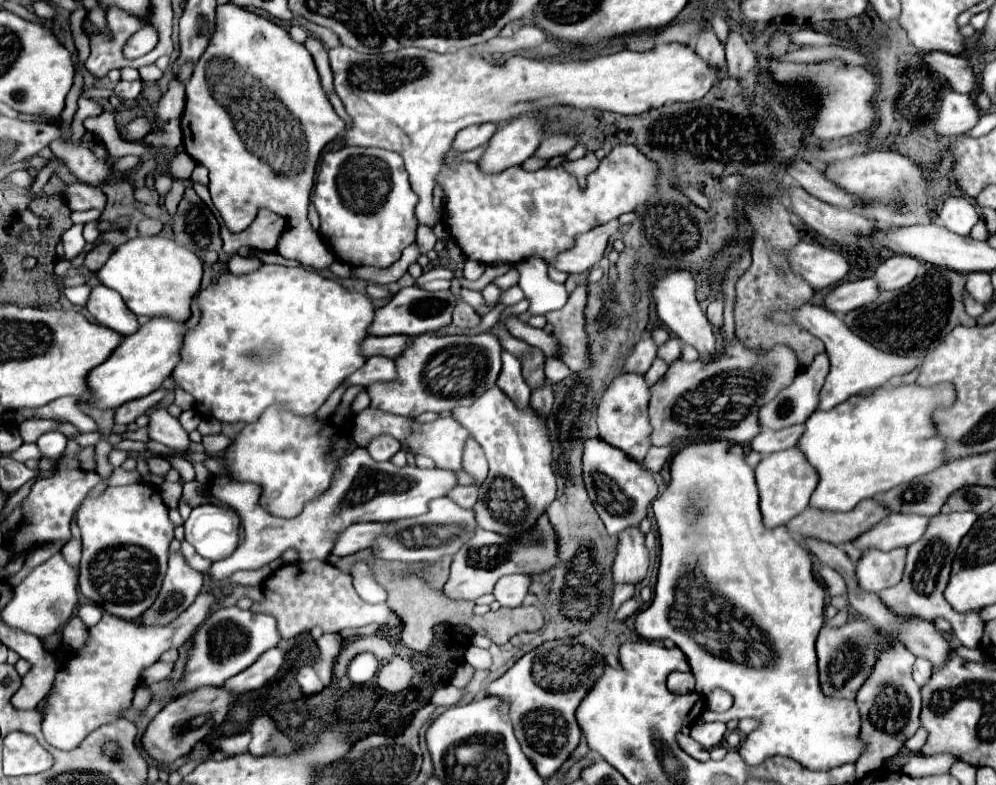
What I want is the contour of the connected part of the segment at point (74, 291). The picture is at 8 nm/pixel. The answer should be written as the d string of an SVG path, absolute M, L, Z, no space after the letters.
M72 286L72 288L64 288L64 294L68 296L68 300L77 306L86 306L88 296L90 296L90 286Z

